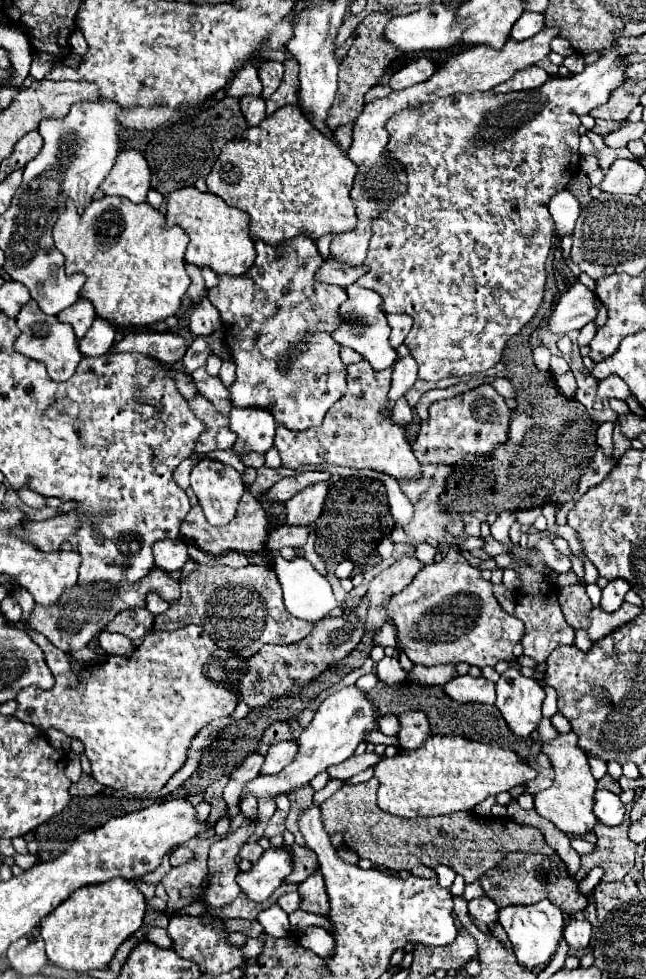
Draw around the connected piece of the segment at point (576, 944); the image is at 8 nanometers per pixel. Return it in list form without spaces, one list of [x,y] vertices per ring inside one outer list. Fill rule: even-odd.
[[[577,918],[577,920],[571,920],[571,922],[565,926],[563,938],[565,938],[565,942],[567,942],[571,948],[579,950],[579,948],[587,948],[587,946],[589,946],[591,932],[593,932],[591,924],[589,924],[587,920],[583,920],[583,918]]]

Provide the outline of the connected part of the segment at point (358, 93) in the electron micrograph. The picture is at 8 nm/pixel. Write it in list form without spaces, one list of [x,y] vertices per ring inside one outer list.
[[[389,10],[387,12],[373,12],[373,14],[365,16],[365,20],[357,26],[357,38],[355,38],[353,46],[349,48],[347,56],[341,60],[341,66],[339,66],[339,84],[337,84],[335,100],[333,100],[333,106],[331,106],[331,110],[327,114],[327,120],[325,120],[325,124],[331,130],[337,130],[339,126],[357,120],[357,116],[363,110],[363,96],[365,96],[365,92],[371,90],[373,86],[377,86],[379,78],[385,74],[387,66],[395,58],[399,58],[399,56],[405,54],[399,48],[395,48],[391,42],[385,40],[385,24],[389,20],[391,20]]]

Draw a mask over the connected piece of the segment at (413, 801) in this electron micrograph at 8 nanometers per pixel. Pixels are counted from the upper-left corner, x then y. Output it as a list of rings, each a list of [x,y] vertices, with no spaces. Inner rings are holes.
[[[429,736],[419,748],[401,752],[393,758],[385,758],[375,766],[375,778],[379,780],[377,790],[377,806],[383,812],[403,816],[403,818],[417,818],[417,816],[443,816],[453,814],[457,810],[471,810],[479,802],[499,792],[509,792],[517,784],[525,784],[527,780],[535,778],[537,770],[525,764],[515,752],[497,748],[491,744],[481,744],[475,740],[465,740],[459,736]]]

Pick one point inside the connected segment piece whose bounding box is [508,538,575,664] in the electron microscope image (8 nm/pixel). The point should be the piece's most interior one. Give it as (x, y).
(546, 628)

